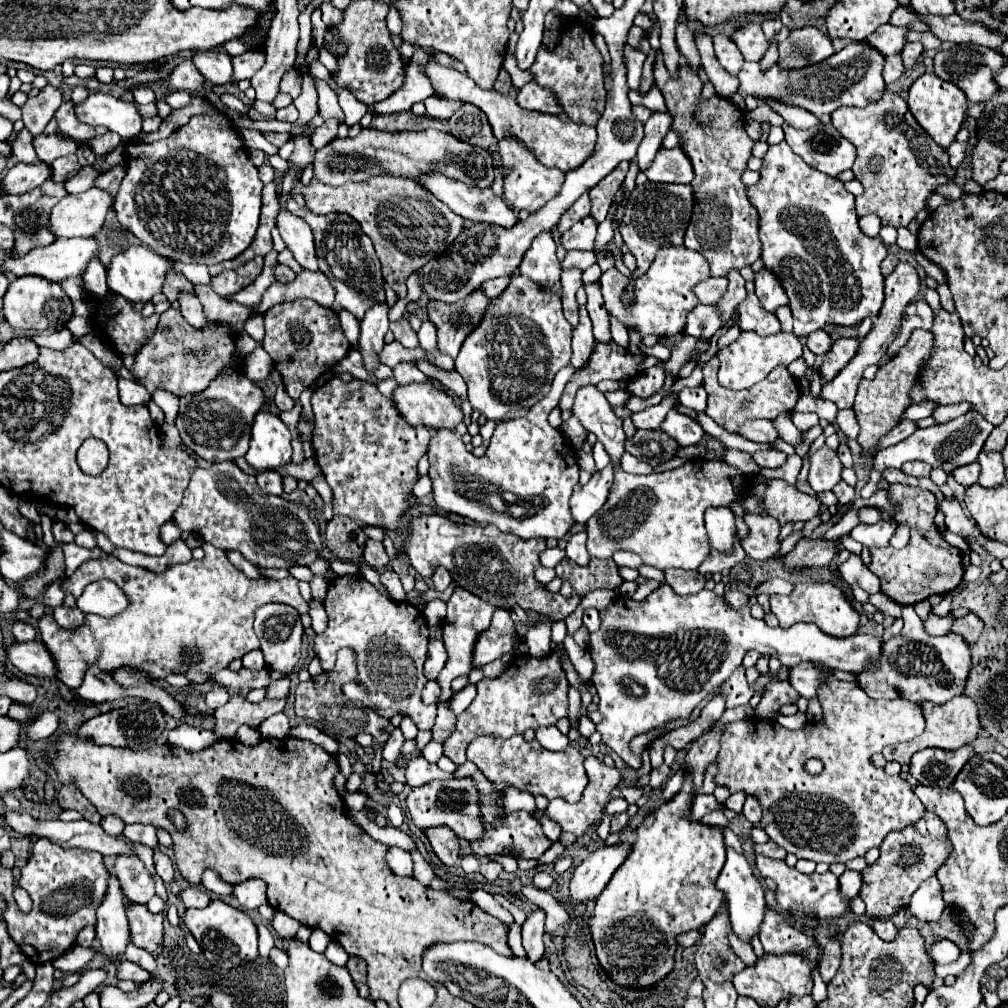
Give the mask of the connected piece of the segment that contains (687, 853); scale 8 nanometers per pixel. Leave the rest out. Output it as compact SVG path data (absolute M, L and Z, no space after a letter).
M683 788L679 794L675 794L673 800L659 806L639 824L637 842L633 844L631 856L627 856L619 872L615 872L605 890L595 900L595 910L589 918L595 956L609 980L621 988L649 990L667 978L675 964L675 950L679 946L677 936L681 932L699 930L717 914L717 908L723 902L723 896L715 892L715 880L725 864L723 832L721 828L711 828L687 818L693 798L695 796Z

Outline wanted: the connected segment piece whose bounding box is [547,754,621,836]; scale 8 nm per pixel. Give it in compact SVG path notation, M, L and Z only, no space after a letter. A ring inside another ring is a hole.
M588 755L584 760L584 768L587 772L589 782L587 790L583 793L583 798L577 802L577 804L569 804L565 800L551 800L549 802L549 808L547 808L547 814L551 820L555 820L557 824L561 824L563 830L567 832L573 832L575 836L583 836L597 818L601 818L603 814L603 808L605 804L609 802L611 798L611 792L619 786L621 782L621 772L617 768L611 768L611 766L605 766L599 758L595 758L593 755Z

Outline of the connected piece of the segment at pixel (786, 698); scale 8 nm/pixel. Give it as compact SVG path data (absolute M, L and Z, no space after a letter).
M777 680L765 686L763 694L761 694L761 702L757 708L757 714L761 718L773 718L773 714L779 710L779 706L783 704L793 704L799 698L799 694L791 688L791 684L787 684L787 680Z

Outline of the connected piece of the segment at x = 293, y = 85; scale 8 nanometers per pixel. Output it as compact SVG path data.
M291 68L283 75L279 88L281 92L287 92L291 98L297 98L302 90L302 75L297 69Z

